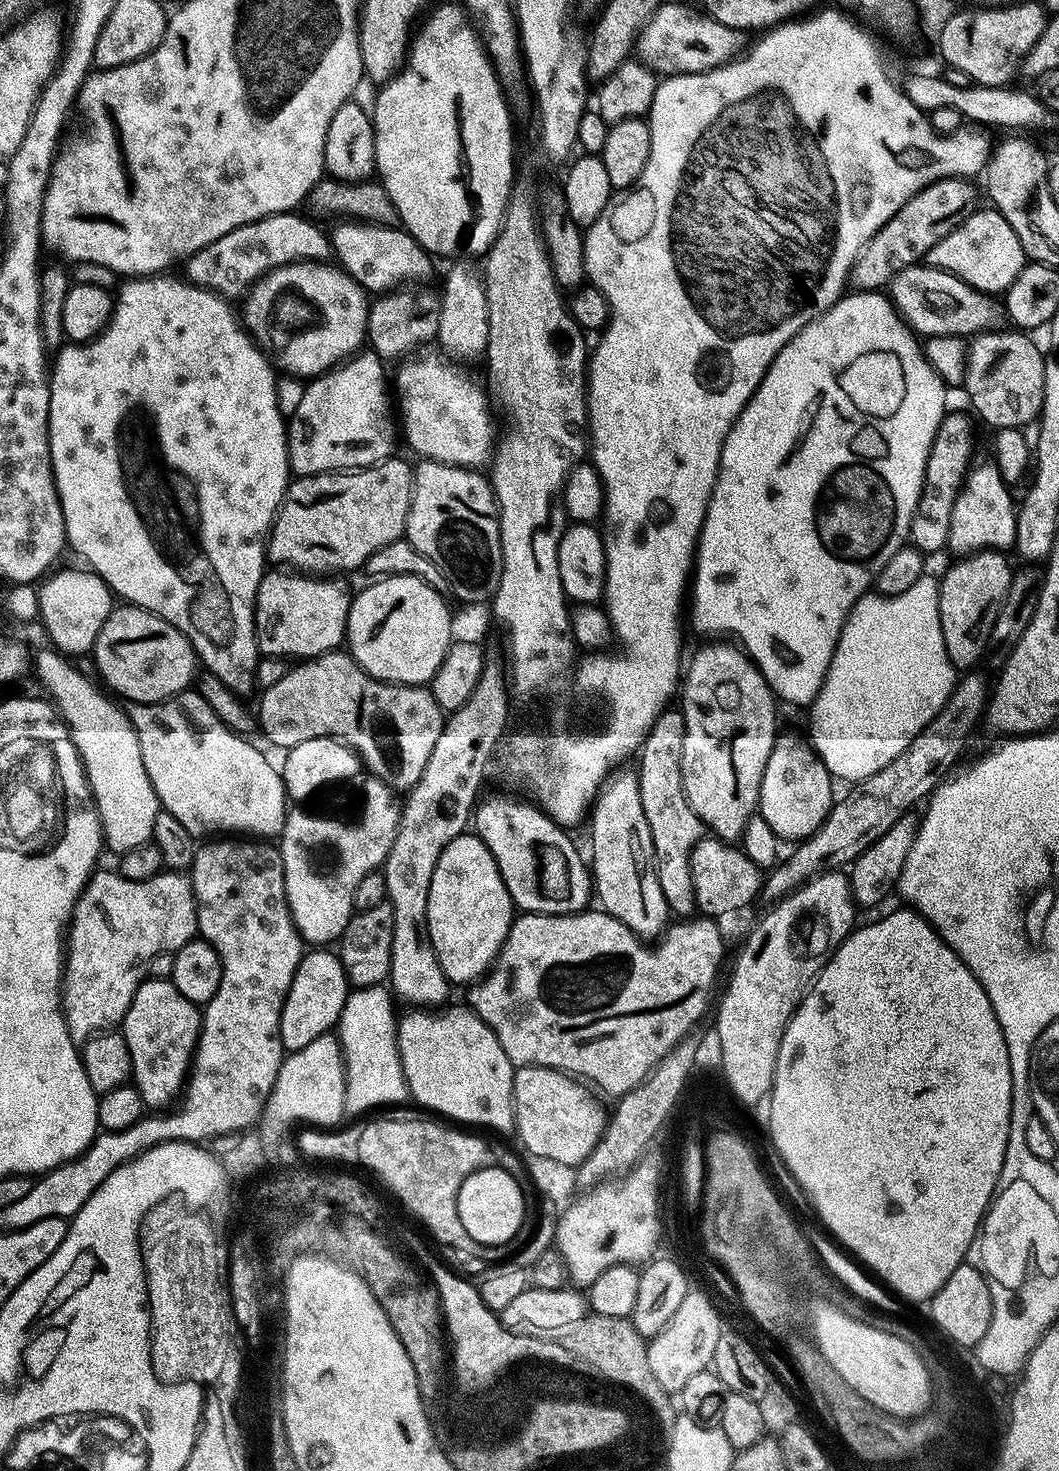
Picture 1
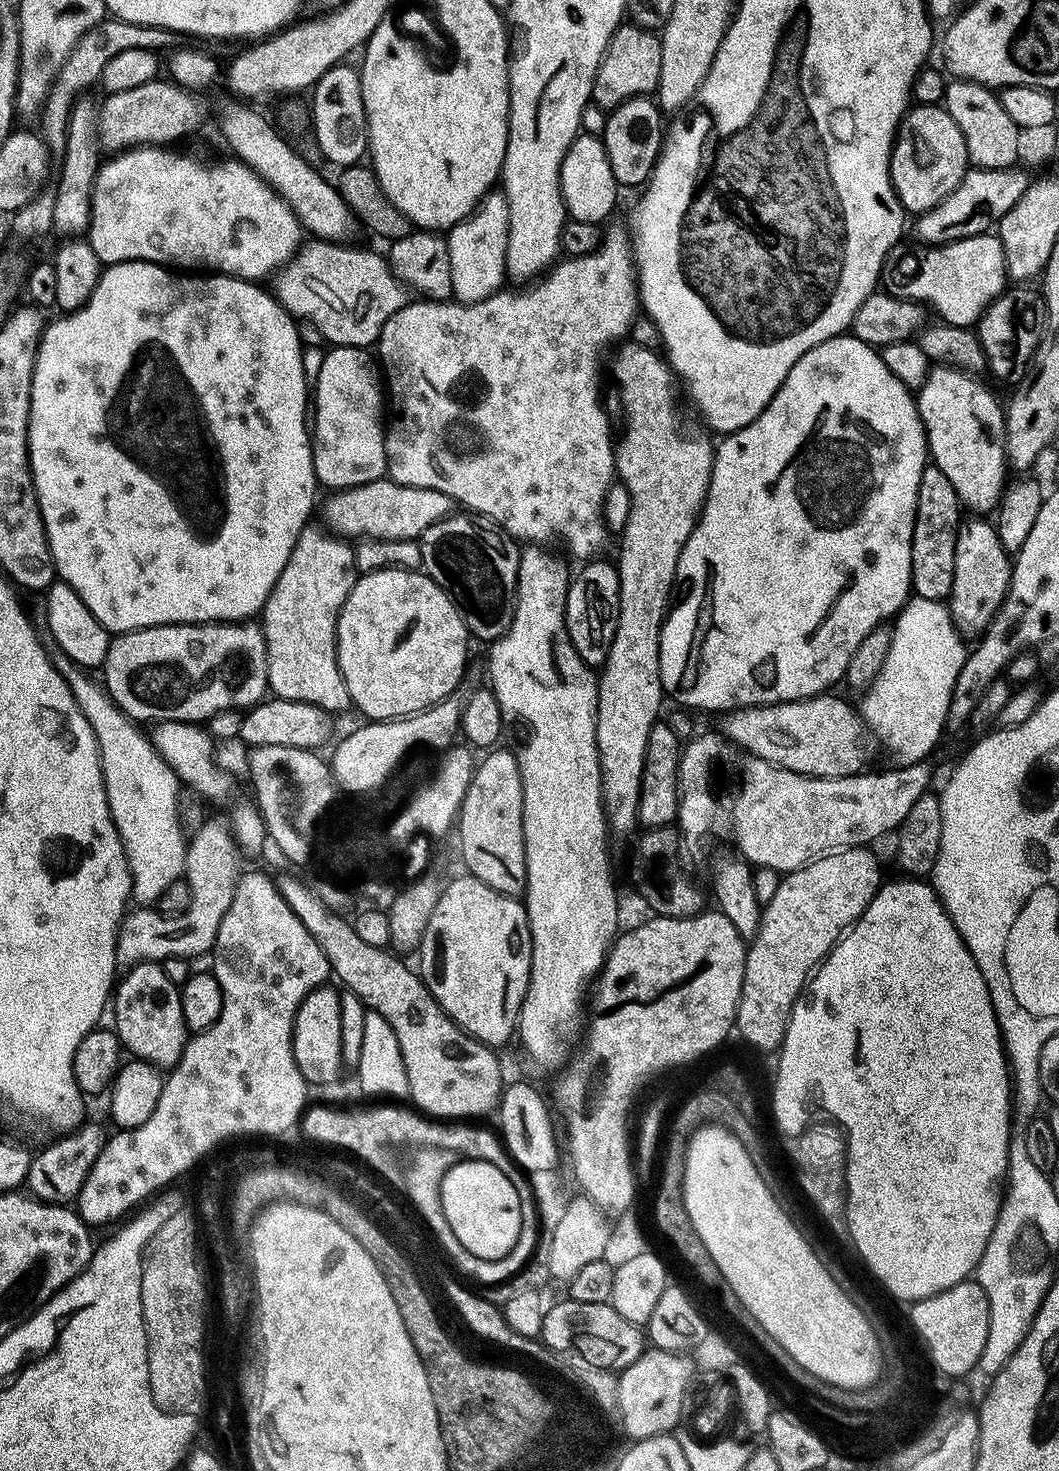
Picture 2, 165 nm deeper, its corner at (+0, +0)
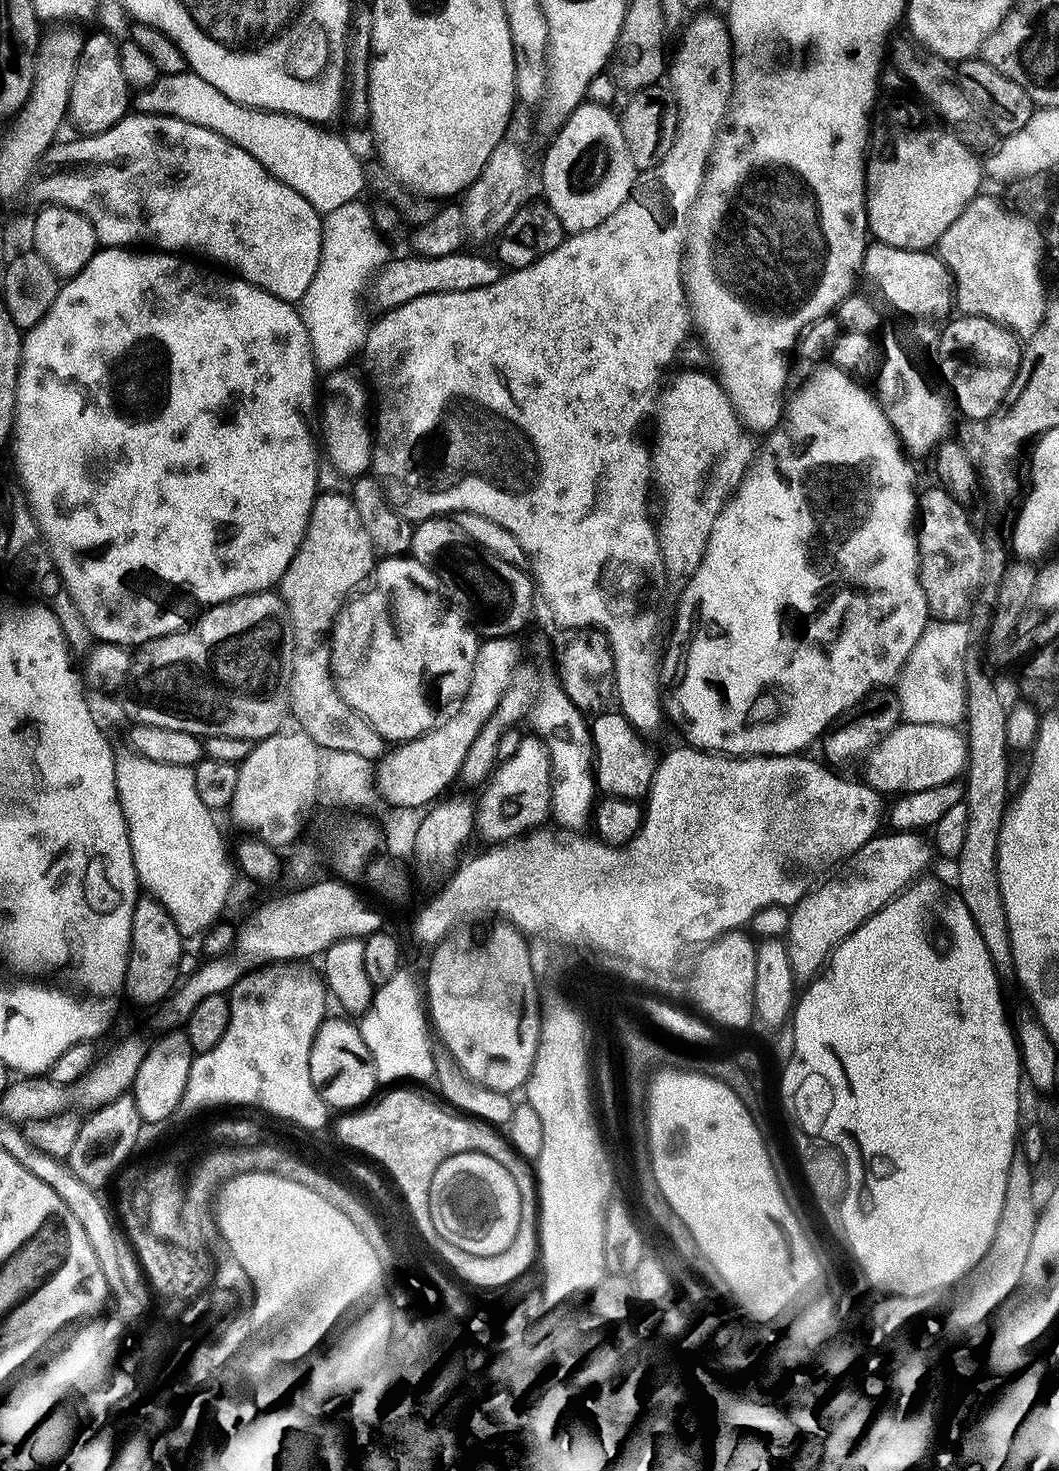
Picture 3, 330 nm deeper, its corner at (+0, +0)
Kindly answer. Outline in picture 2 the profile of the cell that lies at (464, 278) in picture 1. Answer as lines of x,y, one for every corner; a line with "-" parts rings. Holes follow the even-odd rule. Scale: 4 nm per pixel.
493,190
480,201
477,208
462,222
447,229
450,246
450,282
452,296
461,304
482,302
487,296
501,291
505,283
504,259
508,245
510,214
503,191

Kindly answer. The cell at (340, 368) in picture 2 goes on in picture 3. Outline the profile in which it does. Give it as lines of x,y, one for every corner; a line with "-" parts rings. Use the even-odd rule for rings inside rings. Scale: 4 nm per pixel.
341,370
339,372
329,372
327,375
323,377
322,380
322,404
324,400
324,444
322,440
322,452
328,455
328,460
333,464
334,467
337,468
338,471
341,472
342,475
348,476
347,478
355,478
358,476
363,476
365,473
371,469
372,466
372,445
374,443
374,428
370,423
370,392
366,387
365,381
352,373
352,370

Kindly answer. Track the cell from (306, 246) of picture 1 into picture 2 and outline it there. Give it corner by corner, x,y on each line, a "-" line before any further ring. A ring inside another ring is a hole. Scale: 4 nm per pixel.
309,239
301,243
296,255
275,273
276,301
297,321
319,330
321,337
332,346
371,349
382,334
382,326
406,303
406,289
390,270
387,259
364,248
347,248
344,242

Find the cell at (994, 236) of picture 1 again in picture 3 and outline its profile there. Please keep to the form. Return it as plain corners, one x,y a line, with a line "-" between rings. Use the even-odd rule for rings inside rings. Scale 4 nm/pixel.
879,242
869,243
868,250
864,255
864,267
862,269
862,276
865,281
868,279
869,282
872,283
873,290
876,291
877,294
880,295
881,298
884,299
885,302
888,303
894,311
901,312
901,314
904,316
916,316
912,318
919,318
924,322
937,322
936,320
940,319
940,321
943,321
945,317
949,315
949,313
947,314
948,311
953,311
954,301
956,299
956,286
952,282
951,272
949,272
948,267
946,267
946,265
940,261
940,257
935,251
925,250
923,252
915,252
914,250
898,250
898,246
890,246
889,244
882,244

